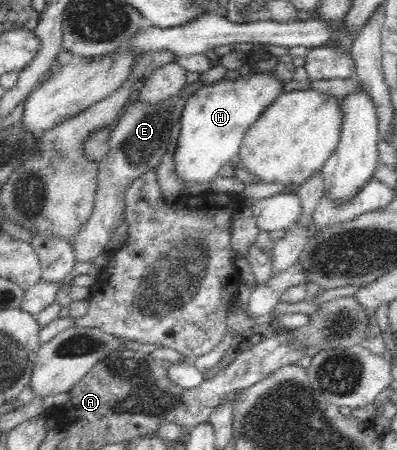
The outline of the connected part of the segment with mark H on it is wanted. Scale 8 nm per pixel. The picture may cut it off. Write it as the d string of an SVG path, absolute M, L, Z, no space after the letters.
M255 72L250 76L245 73L236 80L202 85L190 95L181 109L179 137L172 152L174 174L178 181L185 186L210 183L223 165L235 160L245 131L275 101L281 85L267 72Z

